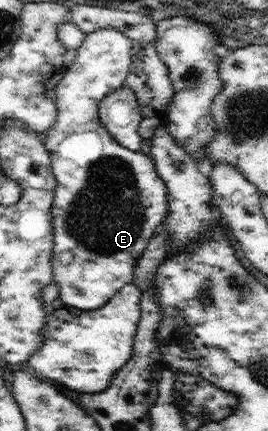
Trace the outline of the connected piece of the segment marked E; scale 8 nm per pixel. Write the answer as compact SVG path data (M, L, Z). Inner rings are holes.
M104 27L98 28L92 33L85 35L84 44L80 45L80 48L76 49L77 55L70 66L67 67L67 71L64 73L64 78L56 84L56 93L54 93L54 100L56 100L56 106L58 106L58 117L56 117L56 123L50 127L45 138L44 146L50 154L52 172L57 180L57 187L54 191L54 200L51 213L53 230L54 230L54 249L52 249L52 283L56 284L60 288L60 295L58 298L62 300L64 305L74 307L82 311L92 310L100 308L100 305L104 305L110 300L112 295L120 291L122 287L133 284L134 269L136 269L136 261L142 256L142 251L146 249L148 241L152 238L152 235L156 232L163 232L164 221L168 217L170 210L168 208L168 190L166 190L166 184L164 180L158 176L156 168L154 168L154 162L151 157L148 157L142 151L130 150L120 142L116 141L107 131L106 127L102 124L99 117L99 104L104 96L108 96L110 92L114 92L120 88L127 79L130 72L133 56L132 56L132 39L129 39L124 31L116 29L116 27Z

